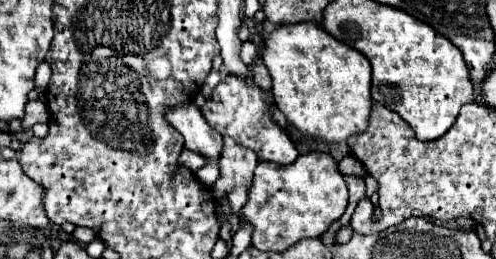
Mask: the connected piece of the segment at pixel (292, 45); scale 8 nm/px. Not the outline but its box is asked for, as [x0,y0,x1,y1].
[263,22,371,142]

